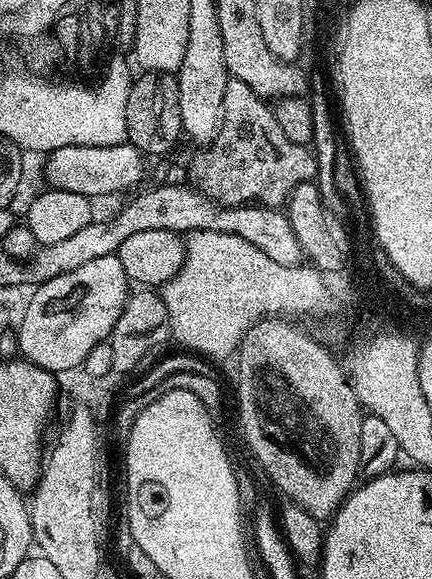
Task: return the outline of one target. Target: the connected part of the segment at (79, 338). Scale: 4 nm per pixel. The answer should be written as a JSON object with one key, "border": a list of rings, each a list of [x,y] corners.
{"border":[[[118,254],[97,257],[97,261],[73,269],[73,273],[61,273],[61,277],[38,284],[29,309],[17,323],[18,354],[28,363],[52,373],[82,368],[89,349],[104,342],[113,325],[117,325],[128,294],[129,280],[125,269],[121,269]]]}

